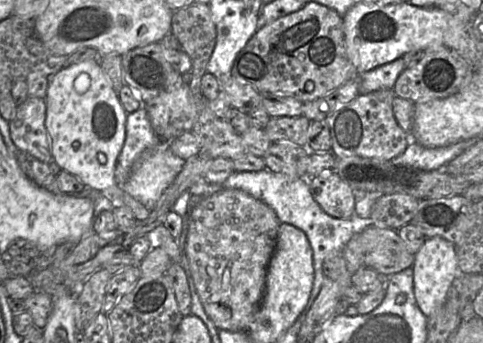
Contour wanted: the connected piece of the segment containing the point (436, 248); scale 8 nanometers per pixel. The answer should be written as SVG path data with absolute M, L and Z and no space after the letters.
M439 236L426 238L414 256L412 269L416 303L422 313L430 317L443 305L454 279L459 274L456 245Z

